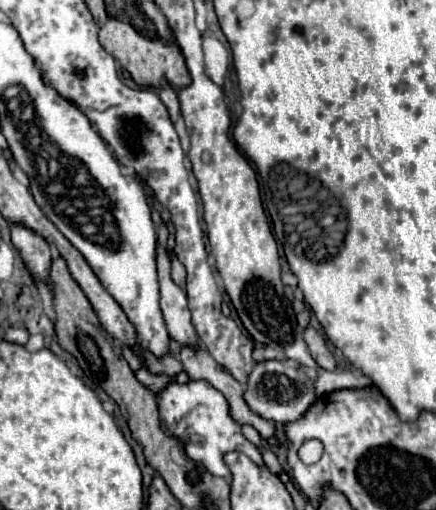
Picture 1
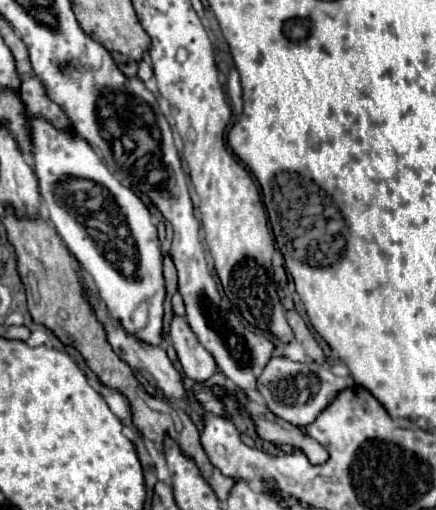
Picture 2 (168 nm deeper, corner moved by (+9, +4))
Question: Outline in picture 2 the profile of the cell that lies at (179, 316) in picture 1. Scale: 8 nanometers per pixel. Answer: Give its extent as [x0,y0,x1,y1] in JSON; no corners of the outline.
[170,315,216,383]

